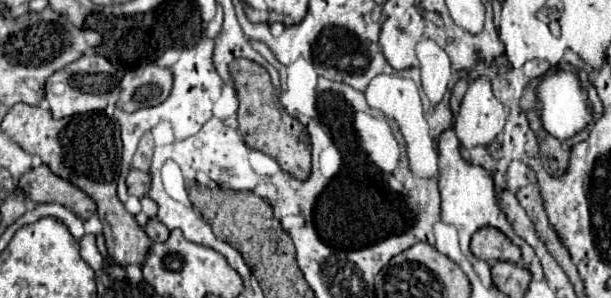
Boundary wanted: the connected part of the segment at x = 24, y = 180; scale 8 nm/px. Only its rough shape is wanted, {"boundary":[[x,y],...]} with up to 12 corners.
{"boundary":[[45,164],[19,178],[25,198],[57,202],[89,220],[97,206]]}

